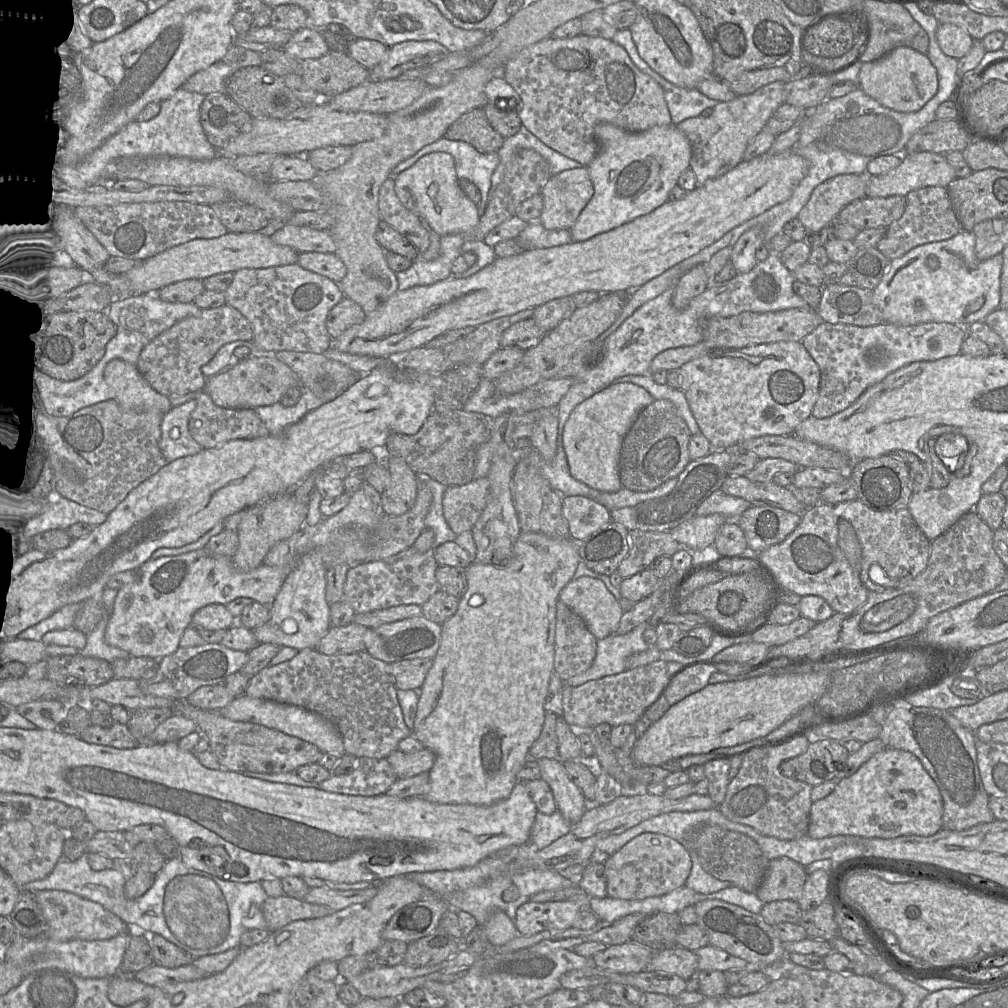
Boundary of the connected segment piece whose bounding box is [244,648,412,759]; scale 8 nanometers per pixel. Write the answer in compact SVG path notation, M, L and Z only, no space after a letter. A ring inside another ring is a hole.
M306 648L299 650L292 659L277 665L269 665L251 677L244 695L290 704L314 712L337 728L347 755L381 759L398 750L399 742L412 735L412 731L404 722L397 691L390 663L376 659L366 651L326 655L315 648Z

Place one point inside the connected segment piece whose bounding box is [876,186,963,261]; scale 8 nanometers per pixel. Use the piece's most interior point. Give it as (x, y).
(928, 217)

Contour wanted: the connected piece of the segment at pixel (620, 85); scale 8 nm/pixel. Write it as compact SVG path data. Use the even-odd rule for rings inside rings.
M584 34L572 38L555 38L550 36L522 49L519 53L510 58L504 65L504 79L519 94L522 100L522 109L518 113L521 124L544 144L568 158L581 162L584 166L587 166L599 151L599 144L594 134L594 128L600 122L607 122L633 133L642 132L654 126L668 126L671 124L671 116L662 87L649 75L639 70L630 59L626 50L612 39L593 37Z

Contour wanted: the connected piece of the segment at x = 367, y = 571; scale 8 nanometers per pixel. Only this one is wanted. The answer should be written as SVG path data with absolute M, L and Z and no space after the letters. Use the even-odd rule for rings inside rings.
M413 546L383 560L360 563L347 571L342 600L348 602L356 614L399 605L422 606L440 590L436 579L438 566L434 548L420 553Z

